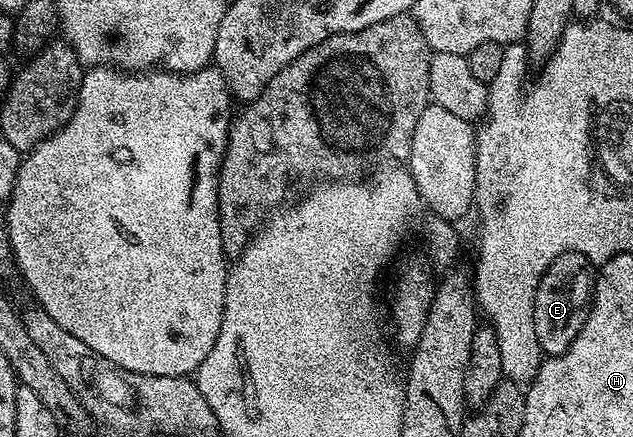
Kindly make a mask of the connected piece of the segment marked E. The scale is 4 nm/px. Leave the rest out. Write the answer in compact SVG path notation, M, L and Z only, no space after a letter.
M563 251L554 261L548 263L546 273L538 281L538 289L534 293L534 337L538 337L538 345L545 356L561 355L578 337L580 326L584 324L584 316L592 302L594 286L594 265L588 256L577 251Z

